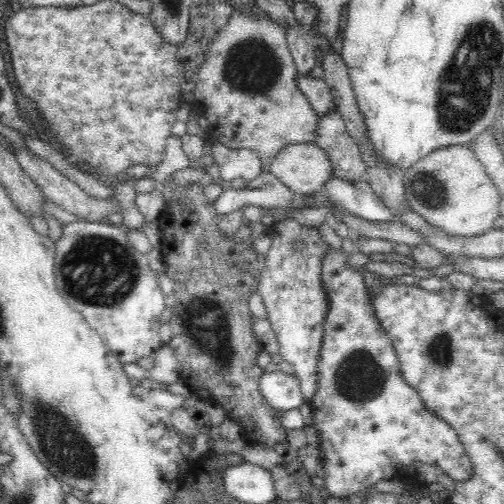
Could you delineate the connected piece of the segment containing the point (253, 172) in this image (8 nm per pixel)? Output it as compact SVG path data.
M249 148L230 149L226 162L221 165L219 176L225 183L239 179L251 181L265 171L261 158Z

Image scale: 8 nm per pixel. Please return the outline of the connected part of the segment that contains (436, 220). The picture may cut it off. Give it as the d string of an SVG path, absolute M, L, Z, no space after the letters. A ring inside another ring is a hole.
M452 144L436 148L406 170L403 177L408 206L424 217L428 224L448 235L480 236L492 229L494 222L500 219L498 212L502 196L470 145Z

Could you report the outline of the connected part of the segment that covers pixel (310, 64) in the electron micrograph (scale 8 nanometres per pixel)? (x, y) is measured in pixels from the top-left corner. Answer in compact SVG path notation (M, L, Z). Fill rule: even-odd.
M298 20L294 24L282 24L281 26L286 31L286 42L293 56L297 73L300 75L313 73L316 61L319 59L313 33Z

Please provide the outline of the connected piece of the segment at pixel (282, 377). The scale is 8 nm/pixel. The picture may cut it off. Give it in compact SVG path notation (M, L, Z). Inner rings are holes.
M278 370L263 371L258 378L258 391L270 407L278 412L292 412L305 402L296 375L288 375Z

